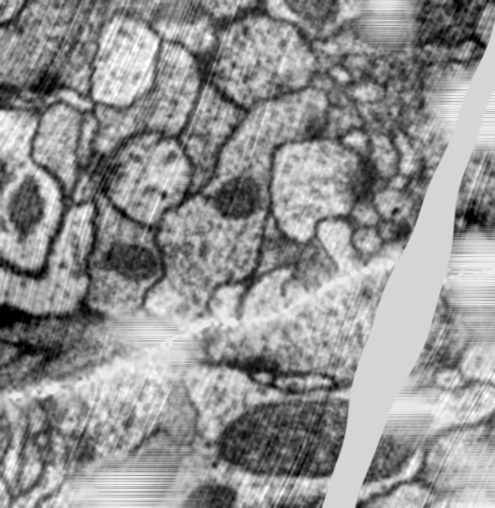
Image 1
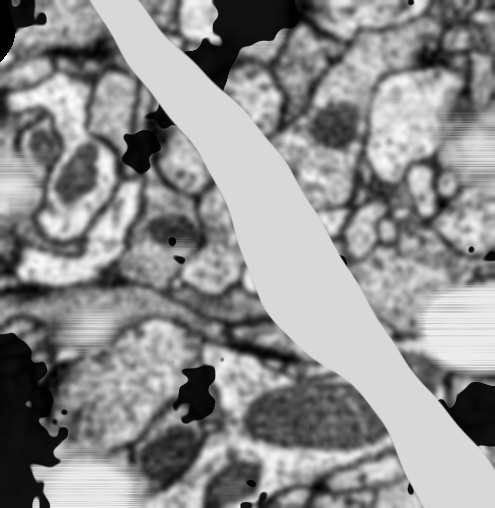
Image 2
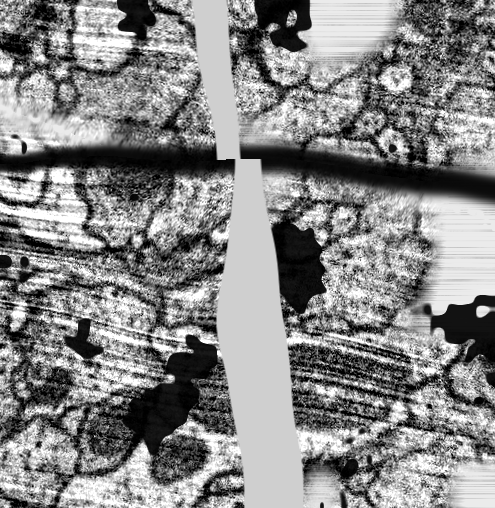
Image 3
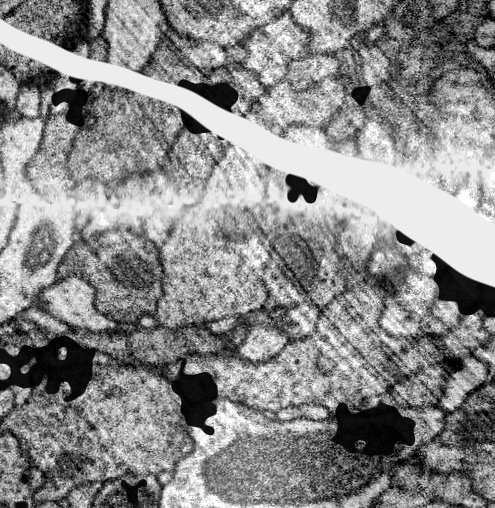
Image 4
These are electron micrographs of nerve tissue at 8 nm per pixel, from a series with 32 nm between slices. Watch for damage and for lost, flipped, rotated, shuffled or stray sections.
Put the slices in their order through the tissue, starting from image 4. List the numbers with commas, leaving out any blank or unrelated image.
4, 3, 1, 2

